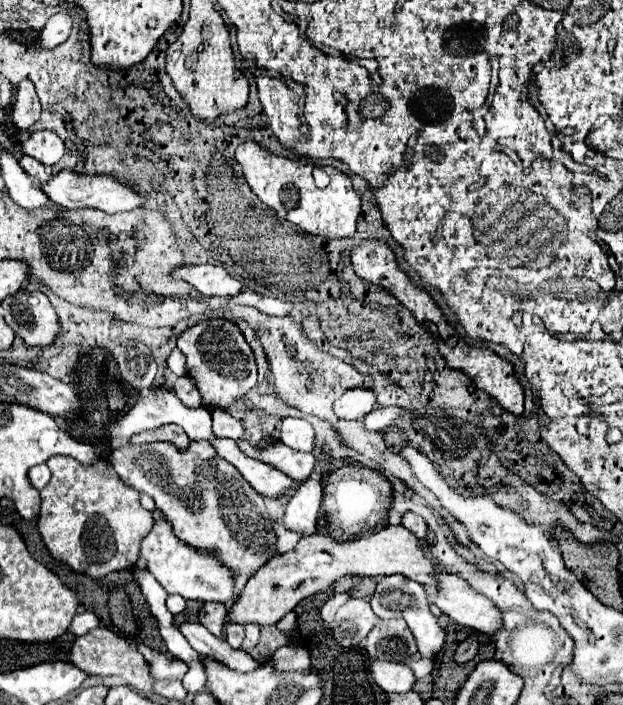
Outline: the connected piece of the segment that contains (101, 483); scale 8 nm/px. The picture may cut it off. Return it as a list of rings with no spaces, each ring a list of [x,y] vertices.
[[[53,456],[47,460],[47,466],[51,470],[51,482],[41,490],[41,512],[37,526],[53,558],[69,564],[75,572],[85,572],[91,578],[103,578],[109,572],[133,568],[141,540],[153,528],[151,512],[141,506],[139,492],[125,486],[105,458],[97,458],[93,464],[81,464],[75,458]]]

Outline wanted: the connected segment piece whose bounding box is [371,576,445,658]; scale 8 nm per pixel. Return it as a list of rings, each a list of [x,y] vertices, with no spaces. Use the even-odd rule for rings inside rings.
[[[385,576],[379,584],[377,590],[371,598],[371,608],[379,618],[403,618],[407,622],[407,626],[411,628],[419,652],[425,658],[433,658],[445,644],[445,630],[439,626],[439,620],[433,616],[433,612],[429,610],[429,602],[427,602],[427,594],[425,588],[417,582],[413,582],[407,576]]]

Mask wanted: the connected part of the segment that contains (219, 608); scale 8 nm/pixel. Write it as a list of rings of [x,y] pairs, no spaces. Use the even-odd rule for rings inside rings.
[[[205,602],[201,612],[199,612],[199,622],[215,636],[223,636],[223,624],[225,624],[225,604],[217,602]]]

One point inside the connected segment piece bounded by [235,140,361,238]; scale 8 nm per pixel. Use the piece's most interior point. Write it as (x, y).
(286, 185)

